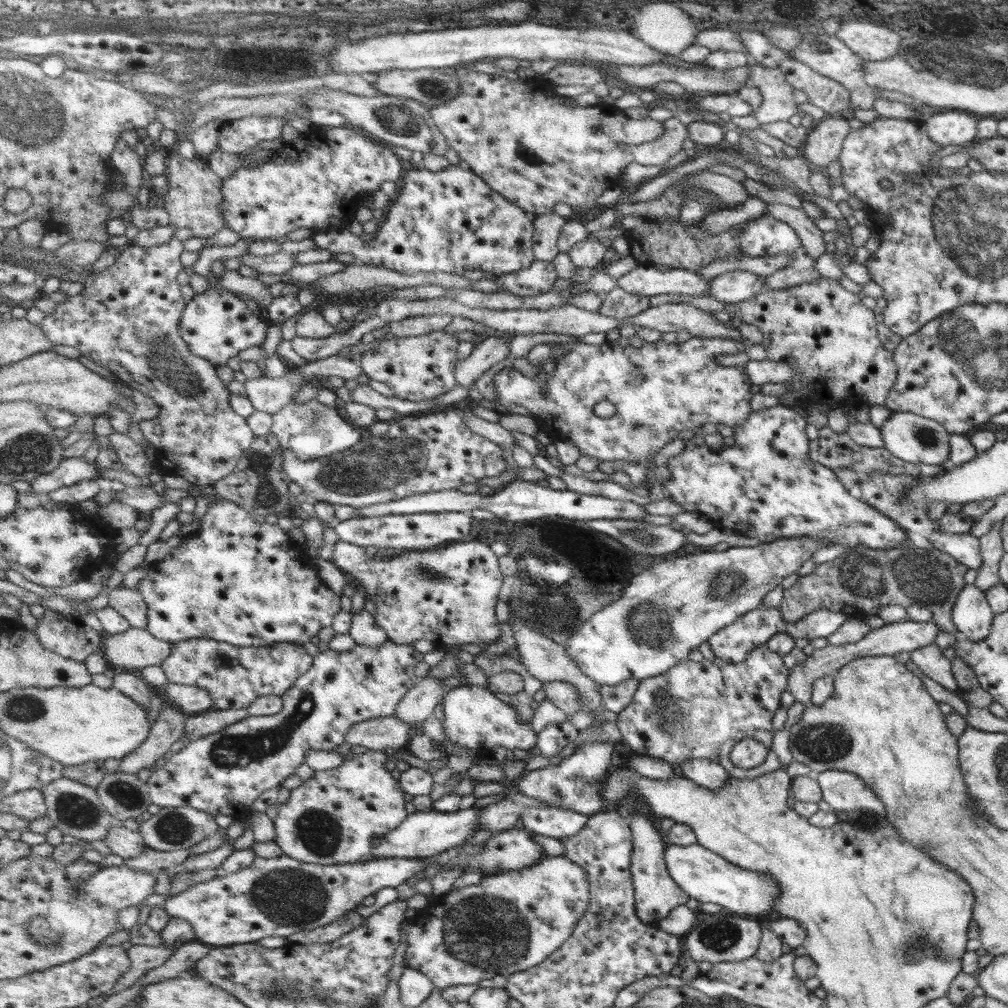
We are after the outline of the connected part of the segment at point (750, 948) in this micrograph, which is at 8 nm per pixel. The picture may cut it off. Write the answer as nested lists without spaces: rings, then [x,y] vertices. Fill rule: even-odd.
[[[721,910],[718,914],[699,914],[699,922],[684,939],[690,956],[697,962],[708,961],[712,964],[741,961],[755,956],[759,950],[761,925],[748,916],[734,916],[730,911]]]

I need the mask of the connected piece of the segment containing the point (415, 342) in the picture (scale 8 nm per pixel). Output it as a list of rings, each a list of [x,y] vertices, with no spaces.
[[[432,331],[422,336],[402,338],[390,335],[382,341],[382,346],[362,354],[359,362],[370,378],[388,385],[394,396],[424,402],[459,386],[455,372],[459,365],[458,348],[458,333]]]

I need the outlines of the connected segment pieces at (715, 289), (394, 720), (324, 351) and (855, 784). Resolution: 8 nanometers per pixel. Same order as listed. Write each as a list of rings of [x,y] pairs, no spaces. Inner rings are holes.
[[[732,271],[710,280],[711,296],[726,304],[742,302],[766,290],[764,278],[746,271]]]
[[[395,716],[372,718],[354,724],[346,741],[351,746],[363,746],[370,751],[392,751],[407,748],[417,730]]]
[[[374,314],[370,318],[361,319],[348,331],[337,331],[332,336],[321,339],[296,336],[291,340],[290,344],[300,357],[310,363],[318,362],[331,358],[332,355],[336,356],[342,348],[358,344],[366,334],[373,333],[376,329],[382,329],[384,325],[388,324],[388,320]]]
[[[826,770],[814,775],[824,802],[833,810],[861,810],[886,816],[883,802],[853,773]]]

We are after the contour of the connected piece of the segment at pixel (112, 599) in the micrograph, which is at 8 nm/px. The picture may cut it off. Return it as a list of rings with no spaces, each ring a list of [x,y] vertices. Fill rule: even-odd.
[[[121,584],[109,591],[109,605],[121,612],[133,627],[147,629],[149,625],[149,604],[140,589],[132,590]]]

